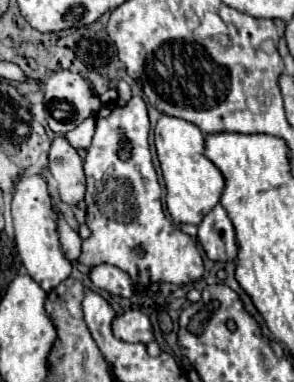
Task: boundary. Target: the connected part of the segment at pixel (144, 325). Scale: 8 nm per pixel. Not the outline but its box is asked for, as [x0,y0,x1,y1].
[113,309,153,343]

